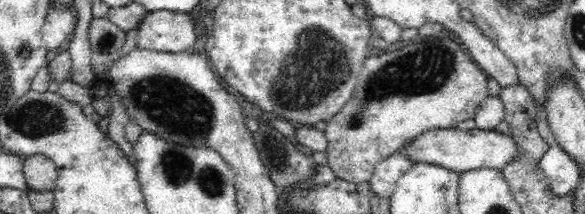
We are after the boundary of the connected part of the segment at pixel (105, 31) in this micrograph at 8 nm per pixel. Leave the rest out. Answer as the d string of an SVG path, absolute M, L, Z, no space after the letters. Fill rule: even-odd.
M107 16L93 18L89 22L89 40L92 51L111 54L121 50L124 46L126 33L113 24Z

